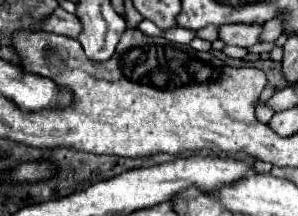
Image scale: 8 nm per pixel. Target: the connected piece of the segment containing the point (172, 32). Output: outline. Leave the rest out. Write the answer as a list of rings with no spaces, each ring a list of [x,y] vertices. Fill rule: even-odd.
[[[175,25],[175,27],[171,27],[171,29],[167,29],[167,31],[163,31],[163,29],[159,29],[159,35],[161,37],[165,37],[165,39],[169,39],[169,41],[175,41],[175,43],[191,43],[191,39],[195,37],[195,29],[187,29],[187,27],[179,27],[179,25]]]

